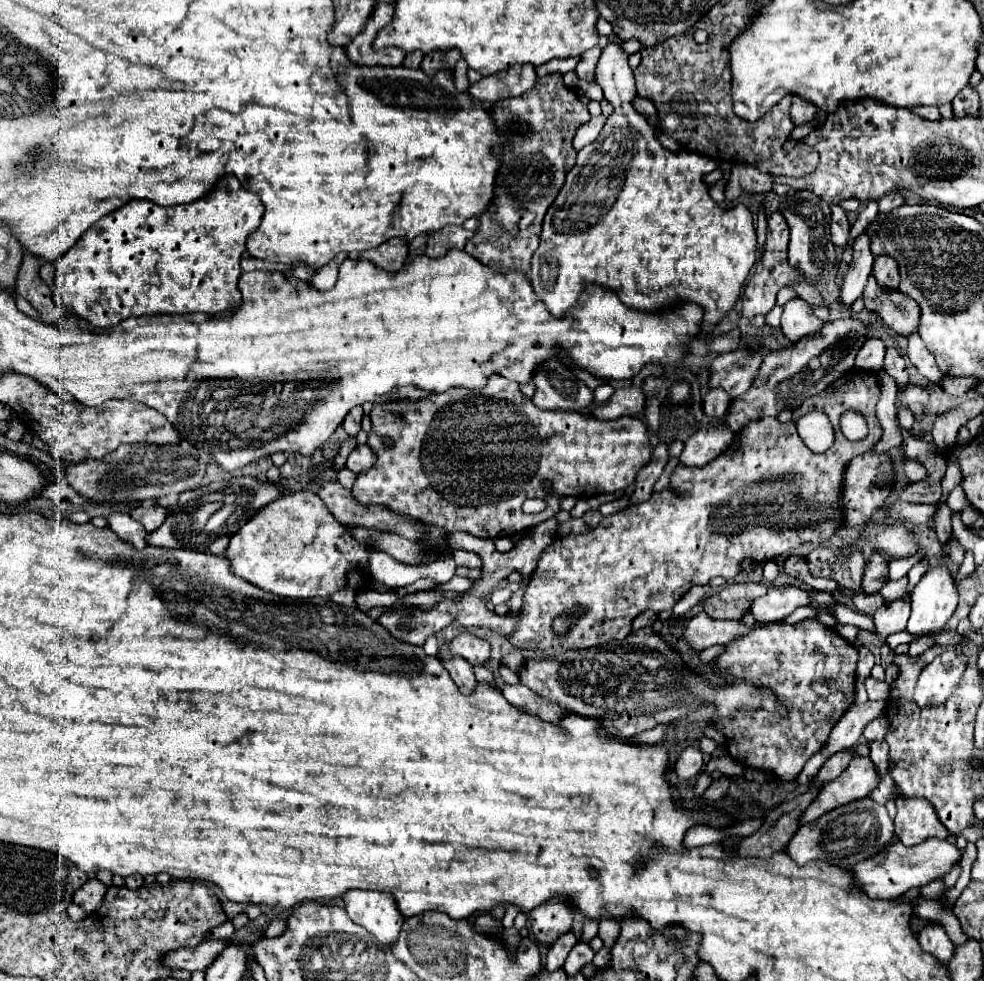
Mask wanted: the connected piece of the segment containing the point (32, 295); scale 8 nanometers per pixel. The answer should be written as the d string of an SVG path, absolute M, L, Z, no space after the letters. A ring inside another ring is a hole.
M24 253L24 261L18 273L18 281L16 281L16 293L20 293L38 311L38 317L44 319L44 323L60 323L66 311L58 307L56 301L52 299L52 291L40 279L38 267L40 267L40 261Z

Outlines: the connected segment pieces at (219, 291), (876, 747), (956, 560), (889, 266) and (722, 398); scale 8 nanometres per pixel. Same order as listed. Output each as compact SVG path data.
M226 177L222 179L206 197L190 203L190 205L176 205L176 207L158 207L154 203L148 203L146 199L136 199L136 201L128 201L126 205L122 205L120 209L116 209L112 215L106 215L104 219L96 221L80 239L78 243L60 259L56 261L54 287L58 289L60 301L64 309L80 315L80 319L88 319L88 323L92 323L94 327L114 327L120 321L132 317L132 315L182 315L182 313L210 313L210 315L218 315L224 313L228 309L234 309L242 303L242 295L238 291L238 277L242 273L240 269L240 259L242 253L246 251L246 239L252 231L256 231L256 227L260 225L262 219L262 203L258 199L256 193L244 189L238 179L234 177Z
M872 741L870 743L870 759L874 761L880 777L888 771L888 743L886 741Z
M950 539L950 541L944 545L944 549L946 549L946 555L950 557L950 561L952 561L954 565L962 565L962 561L964 561L964 549L958 545L956 539Z
M880 255L880 257L874 261L872 275L876 277L876 283L880 283L880 287L884 287L886 291L896 291L896 289L898 289L900 275L898 275L896 261L894 261L892 257Z
M710 389L704 395L704 411L706 415L712 415L716 419L724 417L730 407L730 397L724 389Z

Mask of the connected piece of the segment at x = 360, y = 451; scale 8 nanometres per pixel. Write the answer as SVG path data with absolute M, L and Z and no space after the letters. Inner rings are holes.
M358 445L358 447L348 455L346 467L348 467L350 471L354 471L356 475L360 475L360 473L372 469L374 461L376 461L374 451L372 451L368 445Z

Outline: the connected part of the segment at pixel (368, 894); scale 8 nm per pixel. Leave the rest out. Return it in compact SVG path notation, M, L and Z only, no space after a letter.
M354 889L344 895L344 905L350 919L378 937L386 947L396 943L396 935L400 935L404 919L390 893Z

